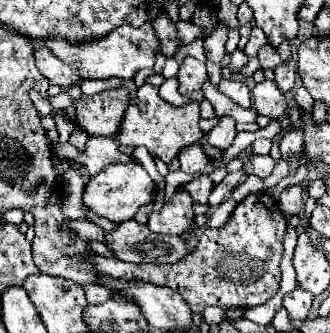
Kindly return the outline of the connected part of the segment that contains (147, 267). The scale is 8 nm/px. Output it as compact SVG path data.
M262 191L242 199L224 227L204 229L196 249L174 265L124 263L108 257L92 257L90 261L100 273L106 273L114 279L142 279L170 287L184 297L194 313L202 315L208 305L254 307L274 297L280 283L284 235L286 219L278 207L278 201Z

